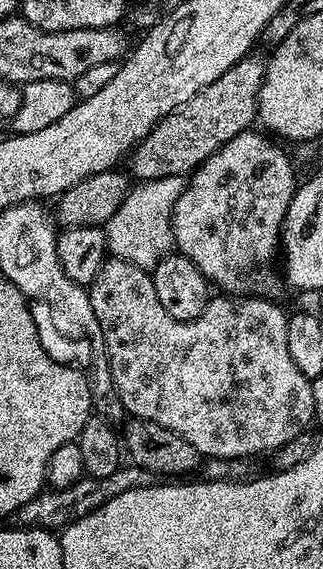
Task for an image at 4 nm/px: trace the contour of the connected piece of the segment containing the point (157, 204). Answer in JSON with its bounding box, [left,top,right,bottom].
[104,176,184,270]

